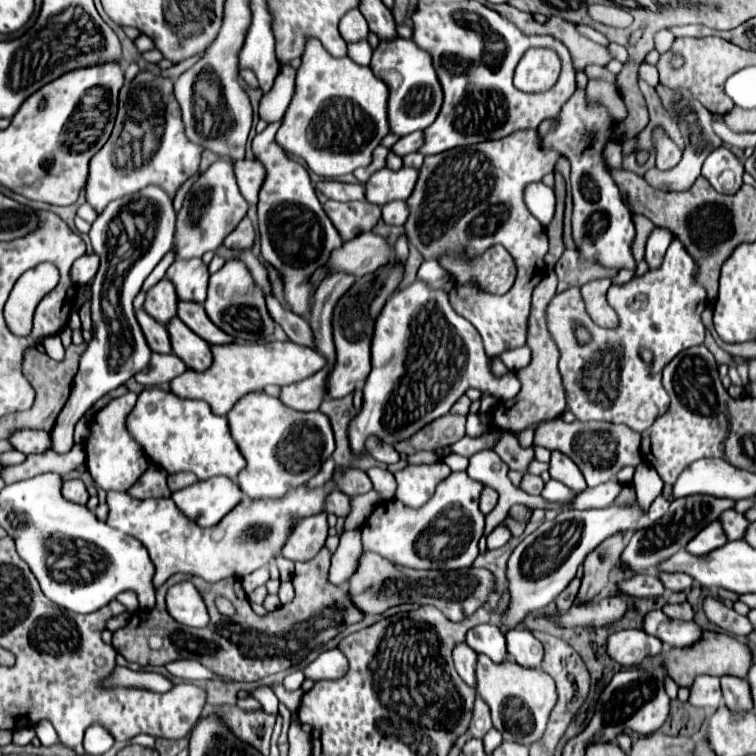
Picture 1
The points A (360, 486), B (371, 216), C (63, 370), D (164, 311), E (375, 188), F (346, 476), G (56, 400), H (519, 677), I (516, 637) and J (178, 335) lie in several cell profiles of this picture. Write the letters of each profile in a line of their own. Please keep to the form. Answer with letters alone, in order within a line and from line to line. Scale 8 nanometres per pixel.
A F
B
C G
D
E
H
I
J

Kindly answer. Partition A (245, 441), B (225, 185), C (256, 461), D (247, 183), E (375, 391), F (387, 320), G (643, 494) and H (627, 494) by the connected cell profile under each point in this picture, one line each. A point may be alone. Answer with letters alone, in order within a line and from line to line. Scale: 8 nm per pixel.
A C
B
D
E F
G
H

